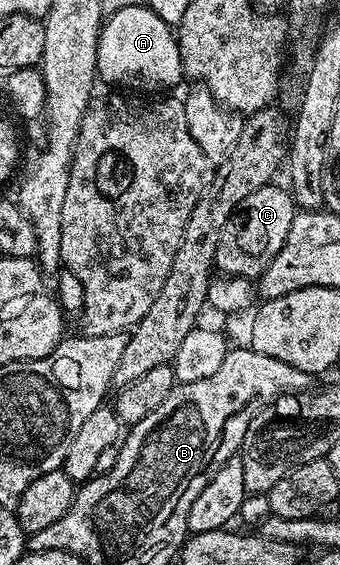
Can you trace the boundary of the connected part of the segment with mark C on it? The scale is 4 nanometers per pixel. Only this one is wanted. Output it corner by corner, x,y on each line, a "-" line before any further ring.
269,184
251,192
227,220
215,260
215,269
221,275
245,280
259,279
260,274
266,272
270,260
274,260
274,256
278,256
278,252
288,243
290,224
298,207
291,193
283,185
276,185

